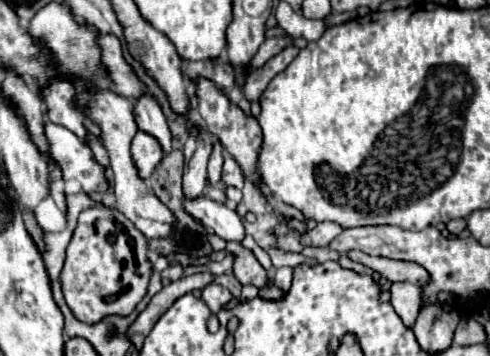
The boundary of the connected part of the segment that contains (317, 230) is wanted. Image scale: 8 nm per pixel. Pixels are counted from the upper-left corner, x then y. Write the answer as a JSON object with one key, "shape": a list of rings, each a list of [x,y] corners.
{"shape":[[[318,223],[312,231],[304,231],[300,235],[300,243],[304,247],[328,247],[330,241],[334,237],[338,237],[342,233],[342,227],[338,227],[338,223]]]}

